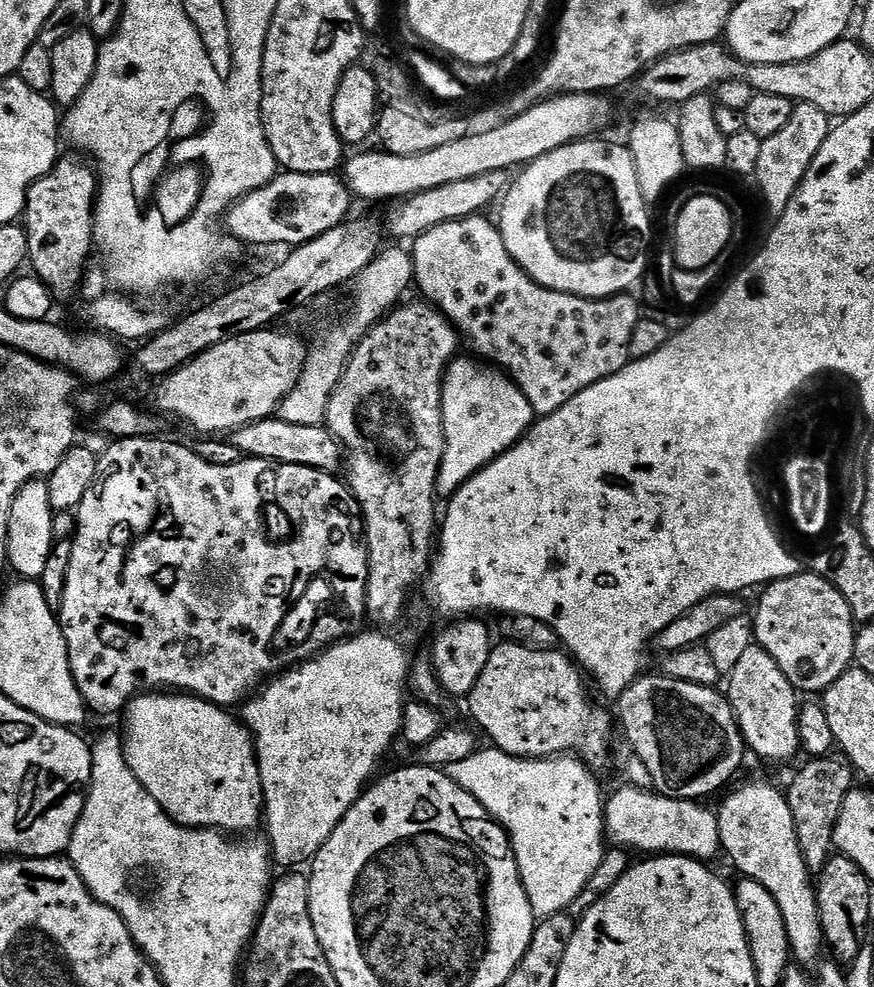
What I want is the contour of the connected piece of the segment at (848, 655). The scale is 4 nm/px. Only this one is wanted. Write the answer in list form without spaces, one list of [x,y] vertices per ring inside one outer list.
[[[811,574],[773,580],[761,592],[764,593],[756,608],[755,643],[778,662],[793,688],[801,693],[823,693],[853,663],[857,625],[846,598],[830,581]]]

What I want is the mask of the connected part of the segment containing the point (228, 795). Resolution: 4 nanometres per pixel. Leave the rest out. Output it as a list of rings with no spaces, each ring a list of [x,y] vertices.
[[[153,690],[145,692],[131,700],[128,703],[126,711],[123,713],[124,732],[122,739],[124,741],[124,757],[134,770],[134,778],[142,782],[142,786],[158,802],[158,806],[168,815],[175,824],[181,824],[183,828],[215,828],[225,834],[248,834],[252,827],[262,820],[264,811],[264,791],[260,781],[260,771],[256,761],[256,746],[254,737],[239,719],[231,716],[227,707],[219,704],[211,704],[208,700],[201,700],[199,696],[189,696],[187,694],[177,694],[172,690]]]

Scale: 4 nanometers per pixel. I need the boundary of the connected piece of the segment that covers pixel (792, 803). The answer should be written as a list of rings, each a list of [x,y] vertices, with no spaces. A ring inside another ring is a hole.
[[[840,754],[817,756],[807,761],[808,765],[792,780],[792,785],[786,788],[790,814],[794,814],[794,826],[800,839],[802,858],[808,871],[818,874],[826,866],[834,845],[834,830],[838,818],[842,814],[842,806],[848,793],[853,791],[852,776],[854,769],[847,759]]]

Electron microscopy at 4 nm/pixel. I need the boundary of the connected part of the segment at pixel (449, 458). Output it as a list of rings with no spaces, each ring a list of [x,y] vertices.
[[[471,359],[450,360],[444,370],[440,403],[444,453],[436,479],[436,494],[440,498],[453,496],[471,476],[514,447],[534,423],[530,402],[512,377],[499,367]]]

